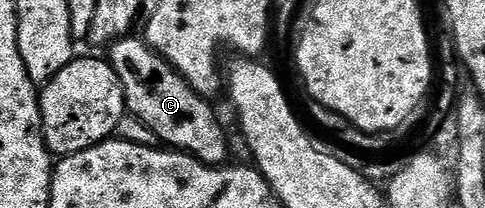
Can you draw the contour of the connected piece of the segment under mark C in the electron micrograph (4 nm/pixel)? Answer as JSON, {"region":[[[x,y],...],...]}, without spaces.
{"region":[[[125,37],[111,44],[106,58],[124,90],[127,114],[148,126],[161,144],[183,151],[202,161],[207,167],[218,167],[229,162],[228,135],[211,107],[209,100],[181,77],[170,64],[152,50],[143,38]]]}

